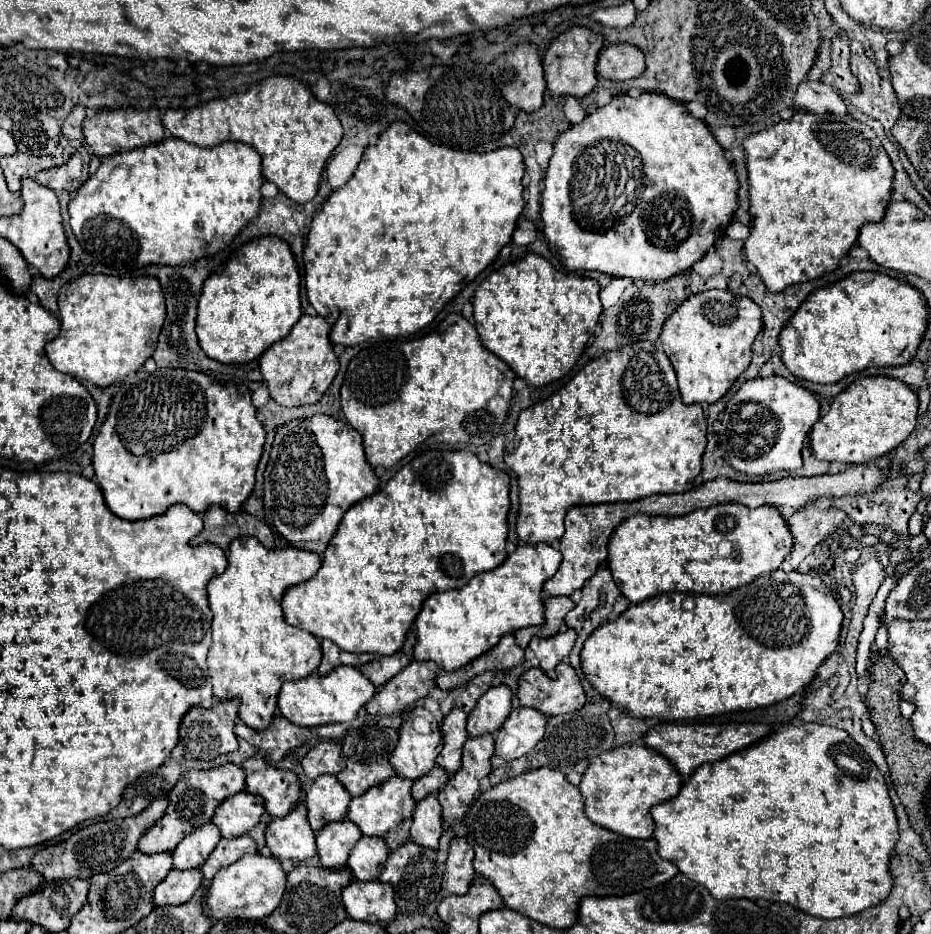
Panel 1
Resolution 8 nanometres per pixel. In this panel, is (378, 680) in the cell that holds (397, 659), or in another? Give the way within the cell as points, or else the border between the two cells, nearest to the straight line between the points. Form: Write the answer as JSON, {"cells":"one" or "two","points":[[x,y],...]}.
{"cells":"one","points":[[386,670]]}

